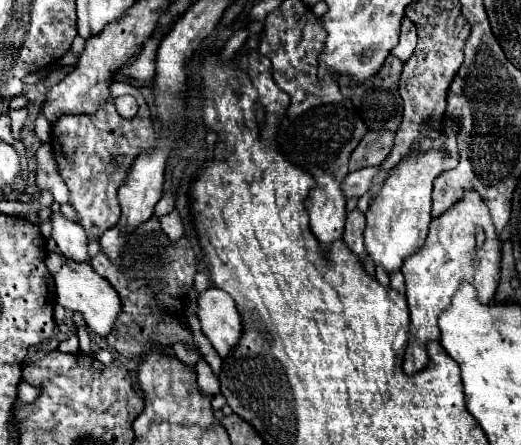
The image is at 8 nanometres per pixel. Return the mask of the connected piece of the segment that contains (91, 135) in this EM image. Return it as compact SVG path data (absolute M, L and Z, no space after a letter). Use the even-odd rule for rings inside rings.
M130 83L110 84L112 99L102 105L94 115L80 117L62 117L52 125L54 137L54 153L58 161L60 177L70 189L70 205L76 209L80 217L80 225L86 229L88 239L100 237L106 229L114 227L120 219L120 205L116 201L116 189L120 181L124 181L124 173L128 173L128 165L132 165L132 157L156 137L150 109L142 97L142 93ZM120 95L134 95L138 101L138 115L132 119L124 119L118 115L114 100ZM118 165L118 169L104 169Z

